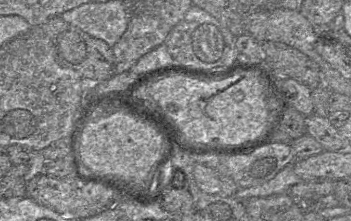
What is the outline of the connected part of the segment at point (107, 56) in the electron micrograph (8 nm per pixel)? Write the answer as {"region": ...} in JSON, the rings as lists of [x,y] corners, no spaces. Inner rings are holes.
{"region":[[[55,16],[41,25],[54,47],[57,62],[77,71],[87,84],[106,80],[114,75],[114,54],[112,47],[101,39],[94,38],[81,29]]]}

